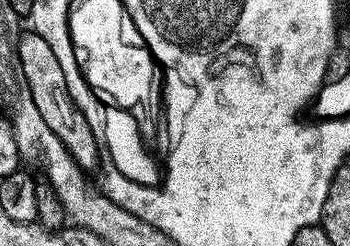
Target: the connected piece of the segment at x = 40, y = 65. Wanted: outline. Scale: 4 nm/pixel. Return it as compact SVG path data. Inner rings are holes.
M27 29L19 36L19 56L21 69L25 73L25 81L29 85L29 93L33 93L33 105L41 113L45 125L57 133L61 145L69 149L75 163L84 173L91 173L99 166L99 150L93 137L93 129L89 129L89 121L85 121L83 110L67 92L67 75L61 70L61 61L52 55L52 45L33 29Z

